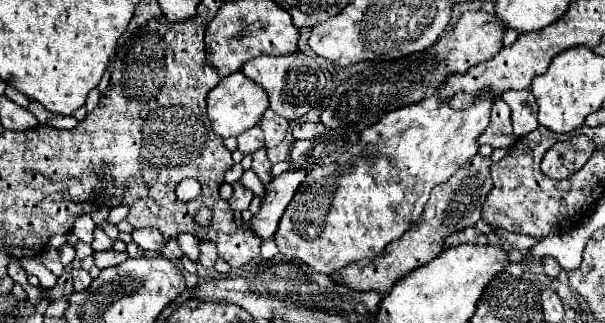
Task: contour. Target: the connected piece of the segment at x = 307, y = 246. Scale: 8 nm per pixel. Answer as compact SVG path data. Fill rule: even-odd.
M433 95L421 103L405 105L383 115L377 123L361 131L361 143L341 155L337 163L329 163L329 167L313 167L313 171L309 171L301 191L297 191L293 203L289 203L279 221L279 229L275 233L279 251L287 257L301 259L317 273L335 273L351 261L377 257L383 247L399 239L407 227L419 219L431 189L447 181L465 161L477 155L477 135L487 129L491 103L493 101L483 95L473 107L453 111L449 105L439 105L439 97ZM389 149L399 151L401 161L397 161L397 165L393 165Z

